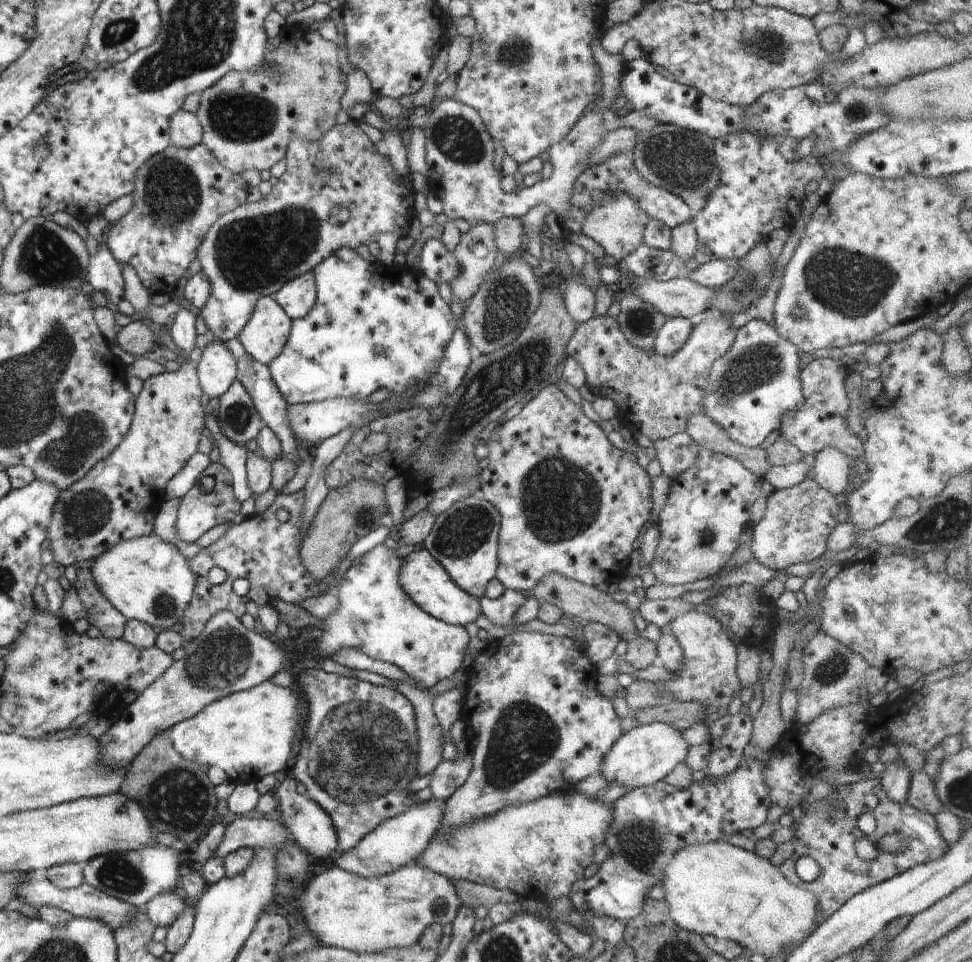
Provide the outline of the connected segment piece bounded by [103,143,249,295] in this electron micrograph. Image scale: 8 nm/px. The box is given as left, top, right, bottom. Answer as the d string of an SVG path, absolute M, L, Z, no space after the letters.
M170 143L166 150L155 154L139 170L130 212L119 218L115 222L116 226L111 224L107 228L103 241L108 243L109 250L121 266L128 264L136 270L149 295L160 292L174 294L180 278L197 257L204 235L222 214L247 203L248 189L249 186L242 180L242 176L224 168L203 143L189 149L178 148Z

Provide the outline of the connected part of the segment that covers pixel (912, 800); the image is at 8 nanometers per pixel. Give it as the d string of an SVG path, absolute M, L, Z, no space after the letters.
M924 770L912 773L906 798L907 803L932 815L944 810L942 802L936 796L935 787L933 779Z

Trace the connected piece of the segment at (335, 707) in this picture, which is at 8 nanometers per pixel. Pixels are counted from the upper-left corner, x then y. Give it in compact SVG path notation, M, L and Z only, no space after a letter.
M323 669L306 670L306 672L300 676L300 682L302 682L302 690L304 690L302 697L308 704L308 722L306 722L304 737L296 763L294 767L290 769L289 774L291 774L297 782L302 782L302 784L306 786L306 795L309 799L314 800L320 808L323 808L330 815L336 829L339 842L338 846L343 852L348 852L348 850L352 850L364 836L369 835L376 826L380 826L382 822L386 822L386 820L390 820L390 818L394 818L394 816L400 816L400 814L404 814L406 810L410 810L410 808L419 805L412 797L413 795L416 796L416 792L412 792L411 790L407 792L406 790L408 784L418 776L418 734L414 706L412 706L412 702L400 691L392 687L376 685L352 677L338 676L338 674L328 673Z

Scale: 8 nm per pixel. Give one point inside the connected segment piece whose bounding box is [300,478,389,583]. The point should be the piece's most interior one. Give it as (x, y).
(350, 512)

